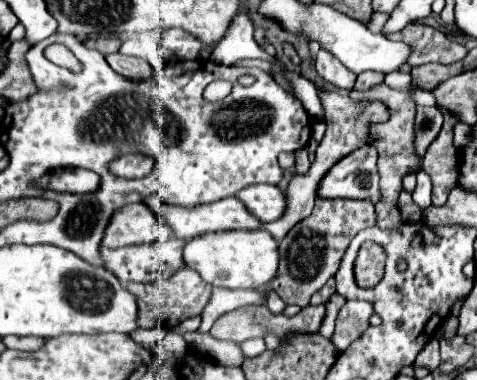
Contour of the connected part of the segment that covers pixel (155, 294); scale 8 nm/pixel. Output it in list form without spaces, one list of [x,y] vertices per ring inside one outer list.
[[[181,268],[171,278],[159,280],[153,284],[129,282],[127,290],[137,296],[137,304],[139,304],[139,316],[137,318],[139,318],[141,328],[161,328],[161,326],[173,328],[187,318],[201,316],[203,308],[211,300],[213,286],[207,284],[205,280],[201,280],[201,276],[197,272],[193,272],[191,268]]]

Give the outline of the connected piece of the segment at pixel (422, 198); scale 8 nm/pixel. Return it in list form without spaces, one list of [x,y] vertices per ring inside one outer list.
[[[423,170],[417,174],[417,188],[413,190],[413,200],[421,210],[431,206],[431,178],[425,176]]]

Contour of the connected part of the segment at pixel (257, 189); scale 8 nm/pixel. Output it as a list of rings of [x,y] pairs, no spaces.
[[[251,184],[235,196],[245,204],[245,208],[263,224],[273,222],[285,210],[285,196],[277,186],[269,184]]]

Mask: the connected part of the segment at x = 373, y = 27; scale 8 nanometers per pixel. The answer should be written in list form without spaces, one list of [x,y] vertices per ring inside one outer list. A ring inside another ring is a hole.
[[[375,12],[365,26],[373,33],[380,33],[389,16],[390,15],[386,13]]]

